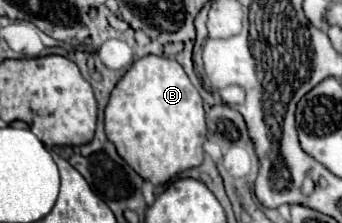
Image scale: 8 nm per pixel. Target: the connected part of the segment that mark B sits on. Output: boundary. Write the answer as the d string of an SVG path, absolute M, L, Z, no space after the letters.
M168 57L136 59L110 93L104 129L118 155L152 185L164 185L180 171L202 163L206 119L202 99L182 65Z

